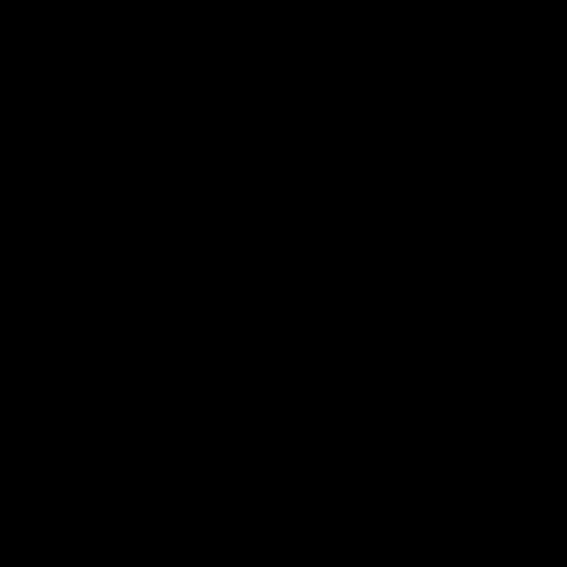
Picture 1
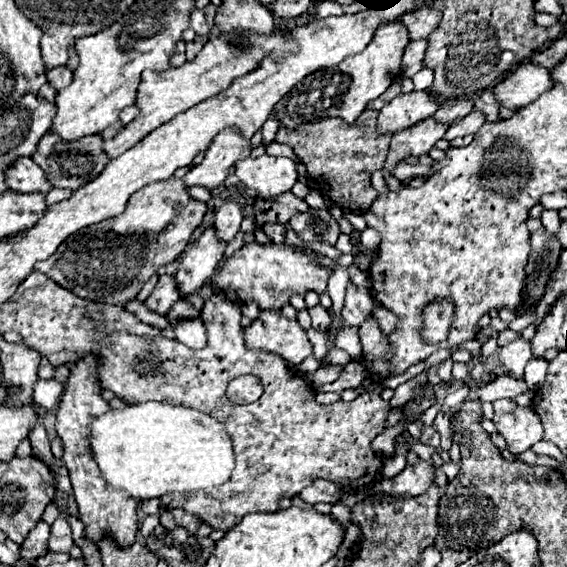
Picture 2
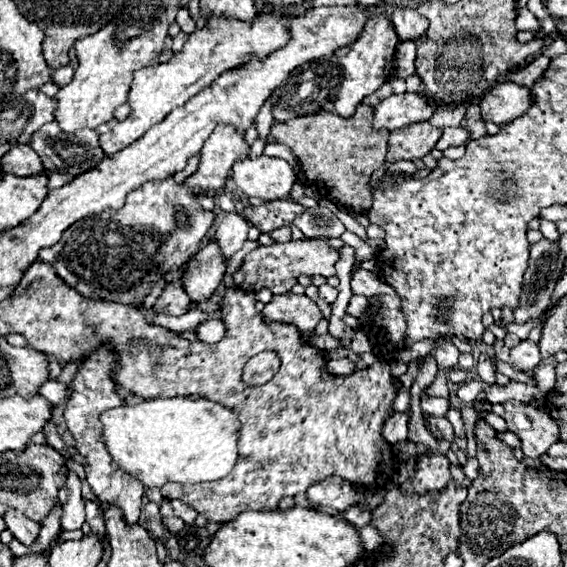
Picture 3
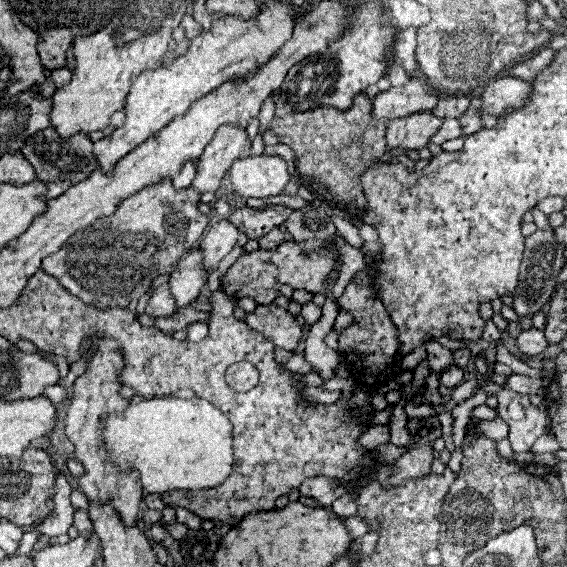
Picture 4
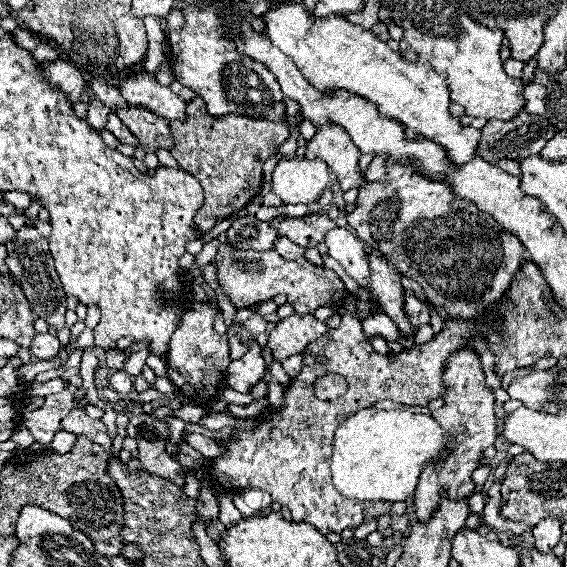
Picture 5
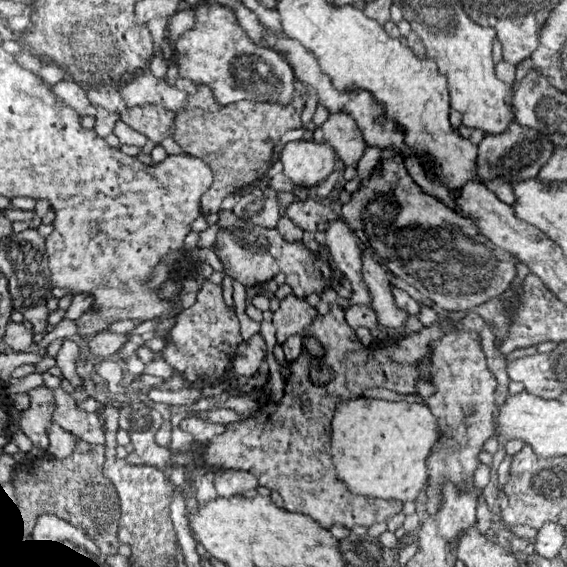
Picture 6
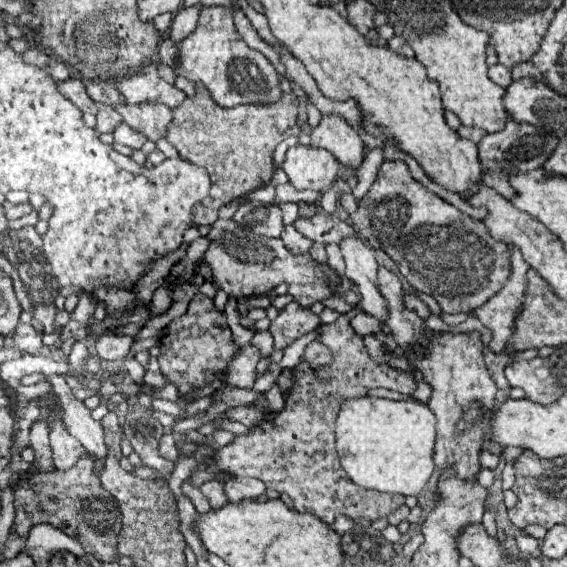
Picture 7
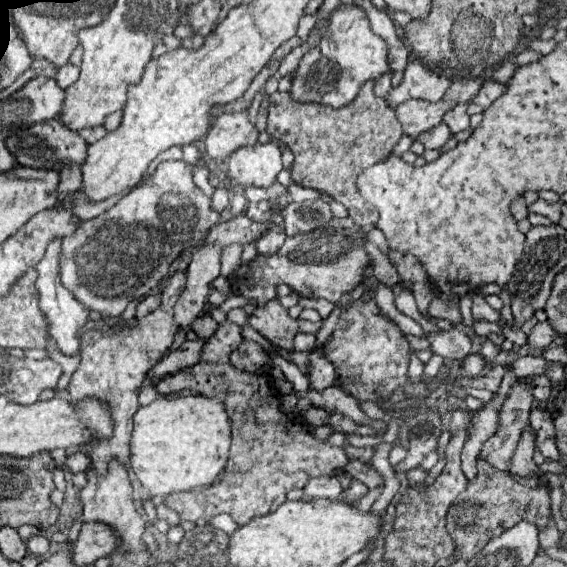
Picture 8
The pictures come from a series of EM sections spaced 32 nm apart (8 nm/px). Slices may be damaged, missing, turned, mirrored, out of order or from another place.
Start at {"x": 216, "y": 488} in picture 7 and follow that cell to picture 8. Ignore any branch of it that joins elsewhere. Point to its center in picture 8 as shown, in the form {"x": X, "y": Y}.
{"x": 355, "y": 490}

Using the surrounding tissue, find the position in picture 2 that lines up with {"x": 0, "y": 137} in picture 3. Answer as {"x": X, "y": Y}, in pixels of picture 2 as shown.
{"x": 0, "y": 146}

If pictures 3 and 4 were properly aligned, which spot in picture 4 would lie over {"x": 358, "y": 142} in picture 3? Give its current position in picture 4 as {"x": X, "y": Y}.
{"x": 354, "y": 136}

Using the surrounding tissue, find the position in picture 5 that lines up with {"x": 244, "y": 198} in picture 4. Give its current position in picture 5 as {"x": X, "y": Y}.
{"x": 313, "y": 203}

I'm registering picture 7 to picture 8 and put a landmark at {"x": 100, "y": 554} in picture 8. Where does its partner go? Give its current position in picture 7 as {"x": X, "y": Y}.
{"x": 466, "y": 554}

